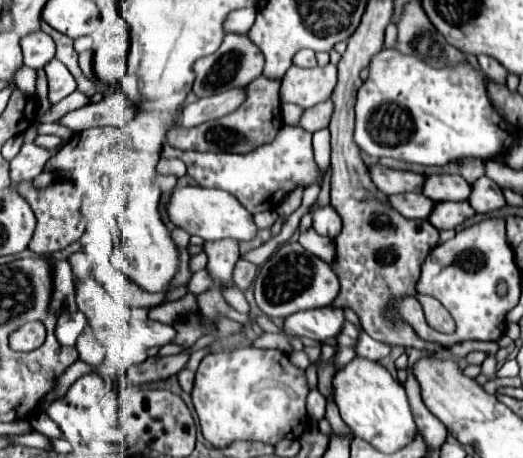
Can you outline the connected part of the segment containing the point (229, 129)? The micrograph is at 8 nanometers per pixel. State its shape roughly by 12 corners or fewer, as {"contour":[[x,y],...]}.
{"contour":[[258,77],[220,119],[184,129],[176,149],[248,153],[282,127],[280,81]]}

